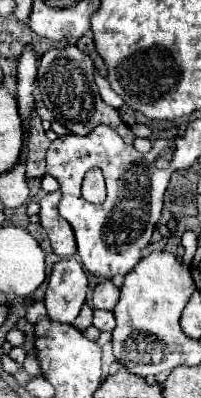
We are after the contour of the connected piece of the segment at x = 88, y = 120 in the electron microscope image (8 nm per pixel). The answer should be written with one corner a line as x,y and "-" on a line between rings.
75,45
51,47
49,51
45,51
45,55
41,55
41,59
39,59
37,81
39,81
39,93
41,93
43,103
53,113
53,117
59,123
63,123
71,133
87,135
101,123
101,125
115,129
123,137
125,143
131,145
135,141
135,135
121,121
117,109
105,105
101,101
95,79
93,79
93,61
89,59
89,55
79,51

